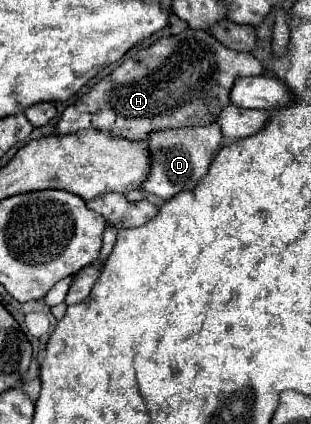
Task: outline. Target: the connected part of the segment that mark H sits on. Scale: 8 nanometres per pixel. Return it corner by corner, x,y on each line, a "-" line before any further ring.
189,28
177,36
159,38
119,64
111,76
63,112
55,134
99,128
145,140
153,132
207,126
231,104
229,94
237,78
261,74
263,66
253,54
229,50
209,32

